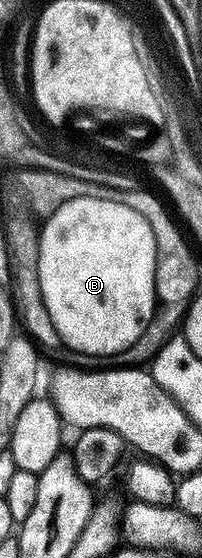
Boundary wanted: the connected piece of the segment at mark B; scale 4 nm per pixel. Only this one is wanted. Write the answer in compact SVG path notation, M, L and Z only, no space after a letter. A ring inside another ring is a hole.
M80 196L55 210L53 219L45 224L43 243L39 246L39 254L35 257L36 287L41 293L43 302L47 306L47 314L55 326L55 330L61 335L61 344L64 347L74 348L85 356L110 356L116 357L118 353L127 351L136 339L144 334L148 326L145 316L149 316L151 302L153 300L153 236L149 236L149 228L141 224L141 216L133 216L125 208L117 208L117 204L104 204L102 199L94 196Z

